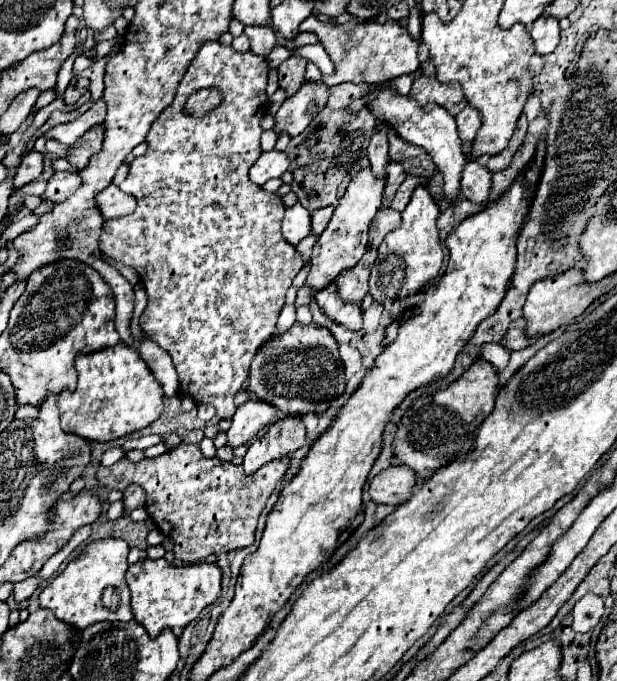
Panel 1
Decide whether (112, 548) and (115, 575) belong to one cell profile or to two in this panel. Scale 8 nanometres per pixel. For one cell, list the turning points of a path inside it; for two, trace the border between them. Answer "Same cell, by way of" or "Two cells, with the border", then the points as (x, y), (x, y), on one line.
Same cell, by way of (112, 562)

